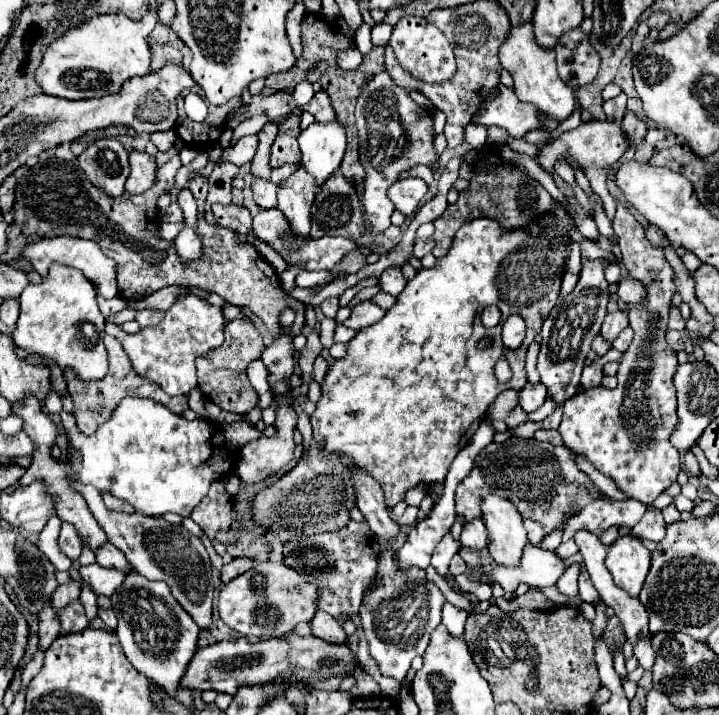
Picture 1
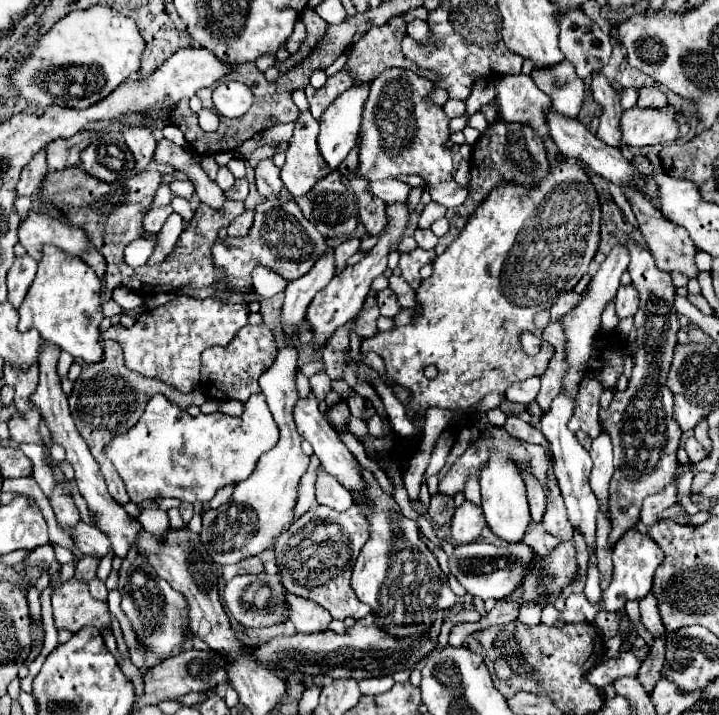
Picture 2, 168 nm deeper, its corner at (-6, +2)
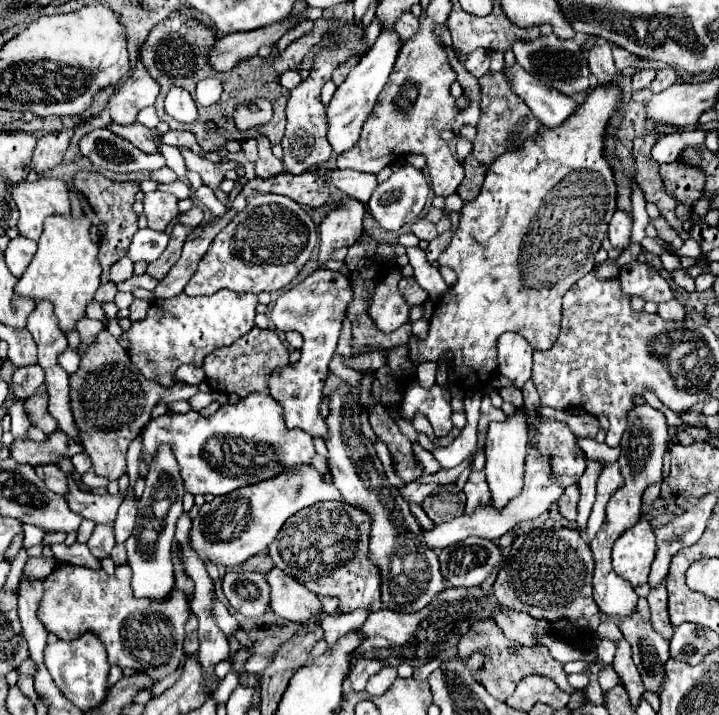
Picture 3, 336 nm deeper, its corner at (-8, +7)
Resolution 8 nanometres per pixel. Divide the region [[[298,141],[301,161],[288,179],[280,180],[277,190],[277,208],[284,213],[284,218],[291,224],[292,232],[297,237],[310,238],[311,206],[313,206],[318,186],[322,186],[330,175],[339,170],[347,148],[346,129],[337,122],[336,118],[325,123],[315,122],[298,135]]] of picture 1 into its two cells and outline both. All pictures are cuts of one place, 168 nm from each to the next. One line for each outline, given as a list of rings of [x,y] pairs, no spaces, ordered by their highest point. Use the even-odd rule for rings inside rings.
[[[336,118],[325,123],[315,122],[298,135],[304,170],[322,186],[339,170],[346,151],[346,129]]]
[[[302,163],[297,164],[296,167],[296,171],[288,176],[288,179],[280,180],[280,183],[278,184],[277,208],[284,213],[284,218],[291,224],[292,232],[296,234],[297,237],[310,238],[311,206],[313,206],[318,186],[316,186],[316,180],[312,175],[304,170]]]

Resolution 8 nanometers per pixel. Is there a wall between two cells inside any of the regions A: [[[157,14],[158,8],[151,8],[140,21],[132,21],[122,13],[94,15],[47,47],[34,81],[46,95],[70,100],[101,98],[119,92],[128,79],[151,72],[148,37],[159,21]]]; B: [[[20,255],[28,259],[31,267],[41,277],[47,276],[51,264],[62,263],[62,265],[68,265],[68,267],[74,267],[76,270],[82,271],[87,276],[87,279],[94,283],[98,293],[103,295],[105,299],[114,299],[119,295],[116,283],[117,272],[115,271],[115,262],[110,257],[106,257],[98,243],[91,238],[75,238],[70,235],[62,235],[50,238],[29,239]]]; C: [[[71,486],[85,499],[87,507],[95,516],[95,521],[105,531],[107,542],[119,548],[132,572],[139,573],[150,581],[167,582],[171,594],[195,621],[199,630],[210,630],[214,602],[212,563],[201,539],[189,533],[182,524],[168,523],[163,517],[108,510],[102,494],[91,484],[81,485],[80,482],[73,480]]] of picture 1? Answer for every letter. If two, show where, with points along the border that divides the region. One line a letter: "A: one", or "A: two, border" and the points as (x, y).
A: one
B: one
C: one

